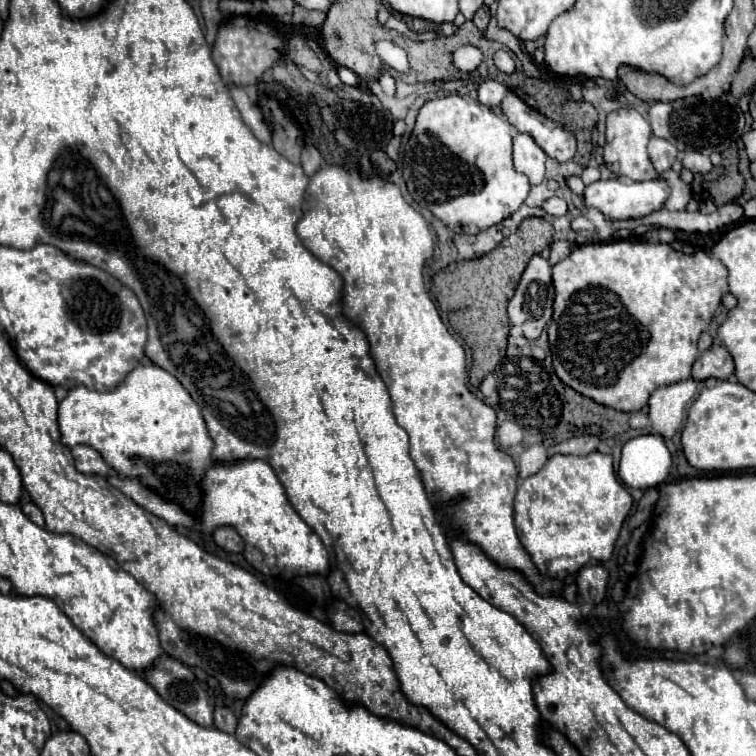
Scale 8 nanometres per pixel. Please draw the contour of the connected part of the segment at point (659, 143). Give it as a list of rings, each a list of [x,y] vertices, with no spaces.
[[[655,135],[649,139],[649,157],[657,171],[669,169],[673,165],[673,161],[677,159],[677,153],[679,151],[667,139],[659,139]]]

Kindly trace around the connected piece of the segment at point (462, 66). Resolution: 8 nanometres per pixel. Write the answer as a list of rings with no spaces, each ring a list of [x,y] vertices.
[[[465,45],[465,47],[457,49],[455,55],[453,55],[453,63],[455,63],[455,67],[457,67],[459,71],[465,71],[465,73],[475,71],[477,65],[481,63],[481,59],[483,59],[481,51],[479,51],[477,47],[473,47],[473,45]]]

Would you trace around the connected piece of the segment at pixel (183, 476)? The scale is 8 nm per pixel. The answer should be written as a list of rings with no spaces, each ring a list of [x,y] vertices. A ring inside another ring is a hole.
[[[147,363],[137,365],[127,379],[117,385],[113,391],[93,391],[85,385],[77,385],[69,391],[69,395],[59,403],[59,431],[61,441],[67,447],[85,443],[97,449],[105,463],[117,471],[121,479],[139,479],[145,487],[151,487],[157,495],[165,497],[167,501],[173,501],[183,511],[187,511],[191,517],[201,519],[201,507],[203,507],[203,479],[209,467],[221,465],[223,461],[213,459],[213,439],[209,437],[205,419],[201,415],[199,405],[191,399],[191,395],[185,391],[185,387],[167,371],[163,371],[159,365]]]

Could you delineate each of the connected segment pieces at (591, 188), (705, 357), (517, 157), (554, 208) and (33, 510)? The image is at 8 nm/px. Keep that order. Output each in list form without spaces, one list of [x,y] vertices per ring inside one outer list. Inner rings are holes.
[[[607,179],[607,181],[595,181],[585,187],[585,203],[589,207],[599,209],[609,219],[645,217],[661,209],[667,195],[669,195],[669,185],[663,179],[653,179],[653,181],[643,181],[643,183],[625,181],[625,179]]]
[[[713,345],[693,363],[693,379],[703,381],[709,377],[715,379],[729,379],[735,371],[733,357],[723,345]]]
[[[527,133],[513,135],[513,163],[519,173],[525,173],[531,185],[539,185],[545,179],[547,153]]]
[[[551,197],[549,201],[543,203],[543,209],[549,215],[565,215],[567,213],[567,201],[561,199],[561,197]]]
[[[25,503],[25,505],[21,505],[21,509],[23,509],[23,513],[35,523],[35,525],[39,525],[39,527],[45,527],[45,521],[43,521],[43,513],[41,513],[41,509],[35,505],[35,503]]]

